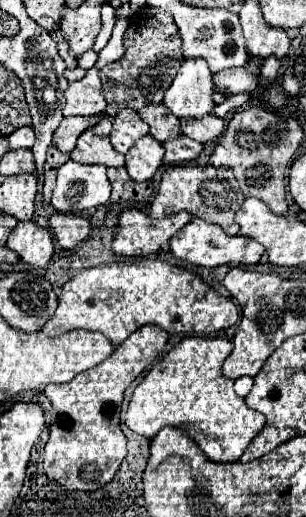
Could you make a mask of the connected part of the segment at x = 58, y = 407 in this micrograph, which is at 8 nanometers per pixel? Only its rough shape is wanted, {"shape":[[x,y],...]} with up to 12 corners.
{"shape":[[143,325],[103,363],[47,385],[43,469],[69,491],[119,471],[123,391],[161,355]]}

